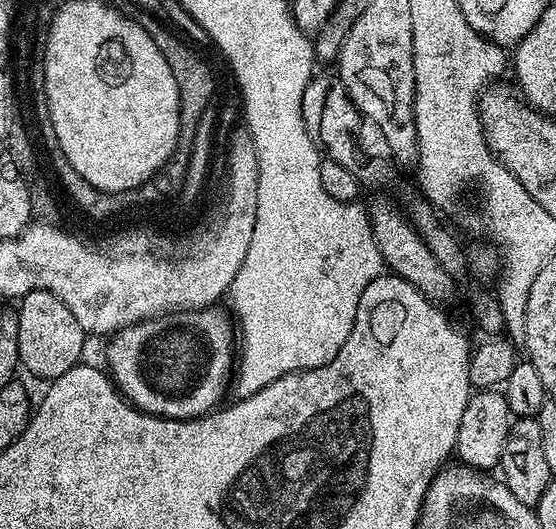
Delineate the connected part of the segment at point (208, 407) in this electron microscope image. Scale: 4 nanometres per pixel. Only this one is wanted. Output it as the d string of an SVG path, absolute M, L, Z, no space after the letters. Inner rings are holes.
M220 307L161 313L160 316L152 317L149 321L139 321L137 325L127 325L125 329L119 329L117 333L111 334L106 345L106 369L116 388L119 389L120 396L131 405L141 409L143 413L149 413L155 417L169 417L179 421L189 421L192 417L203 417L205 413L212 412L225 400L225 398L223 399L224 389L226 393L226 386L229 384L230 374L234 369L234 321L225 310L224 313L220 310Z

